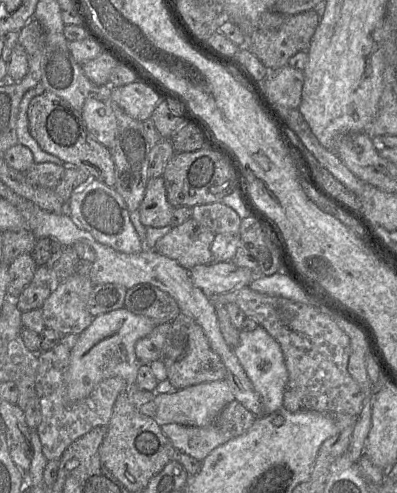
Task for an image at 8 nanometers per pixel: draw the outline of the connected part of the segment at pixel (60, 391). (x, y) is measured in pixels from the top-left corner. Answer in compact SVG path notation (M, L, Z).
M63 343L38 353L38 370L35 387L40 402L41 421L37 427L45 458L59 460L67 447L79 437L98 426L107 426L118 395L128 390L128 384L120 377L101 381L84 399L70 401L67 397L64 374L70 360L70 350Z

